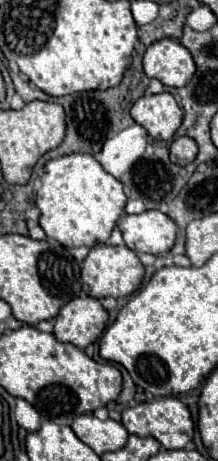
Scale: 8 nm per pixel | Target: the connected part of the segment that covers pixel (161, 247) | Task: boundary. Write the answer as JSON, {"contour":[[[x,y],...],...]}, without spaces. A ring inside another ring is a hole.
{"contour":[[[158,209],[140,215],[124,215],[118,227],[124,235],[126,247],[134,253],[166,253],[174,247],[178,235],[176,223]]]}

